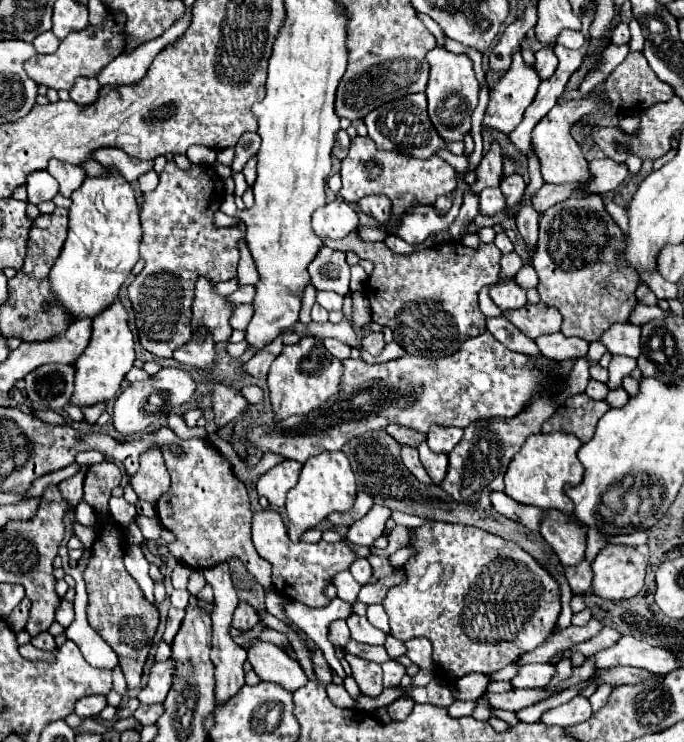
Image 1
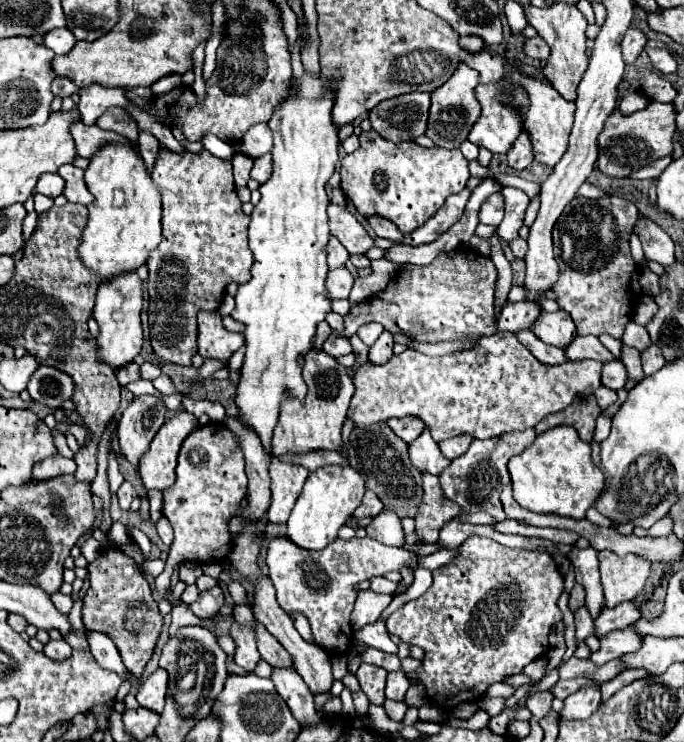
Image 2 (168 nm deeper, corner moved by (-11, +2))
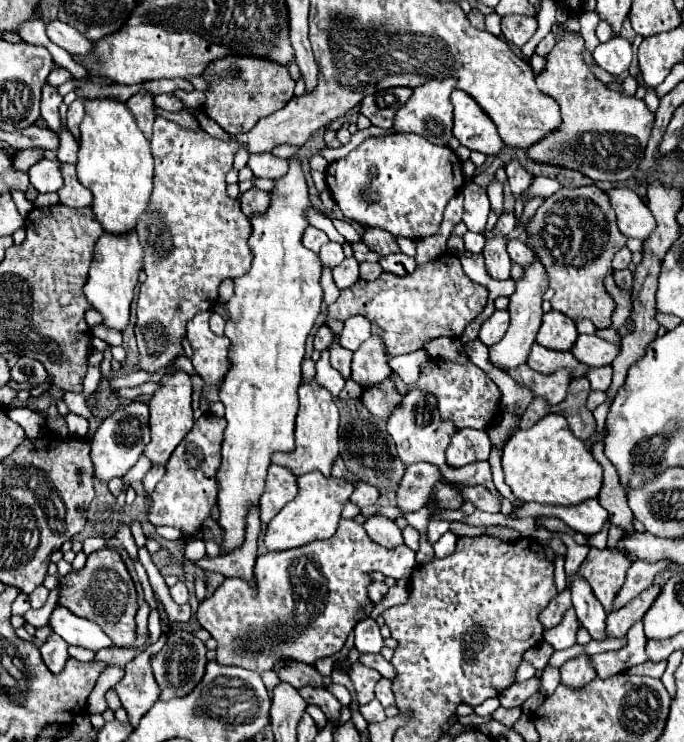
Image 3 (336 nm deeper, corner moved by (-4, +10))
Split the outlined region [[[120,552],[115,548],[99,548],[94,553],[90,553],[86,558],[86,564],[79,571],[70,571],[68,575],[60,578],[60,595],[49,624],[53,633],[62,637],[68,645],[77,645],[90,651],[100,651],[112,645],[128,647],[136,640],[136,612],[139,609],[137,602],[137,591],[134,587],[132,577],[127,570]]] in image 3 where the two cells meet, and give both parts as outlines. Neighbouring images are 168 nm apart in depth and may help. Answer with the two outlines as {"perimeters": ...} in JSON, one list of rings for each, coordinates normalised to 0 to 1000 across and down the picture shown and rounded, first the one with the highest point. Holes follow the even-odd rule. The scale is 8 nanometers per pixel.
{"perimeters":[[[[145,739],[132,745],[115,770],[102,770],[88,779],[83,814],[121,834],[145,842],[165,869],[187,872],[199,863],[200,796],[175,744],[168,739]]],[[[85,814],[76,825],[70,842],[75,844],[77,853],[91,858],[101,871],[113,869],[142,879],[165,869],[145,842],[130,834],[113,832],[102,822]]]]}

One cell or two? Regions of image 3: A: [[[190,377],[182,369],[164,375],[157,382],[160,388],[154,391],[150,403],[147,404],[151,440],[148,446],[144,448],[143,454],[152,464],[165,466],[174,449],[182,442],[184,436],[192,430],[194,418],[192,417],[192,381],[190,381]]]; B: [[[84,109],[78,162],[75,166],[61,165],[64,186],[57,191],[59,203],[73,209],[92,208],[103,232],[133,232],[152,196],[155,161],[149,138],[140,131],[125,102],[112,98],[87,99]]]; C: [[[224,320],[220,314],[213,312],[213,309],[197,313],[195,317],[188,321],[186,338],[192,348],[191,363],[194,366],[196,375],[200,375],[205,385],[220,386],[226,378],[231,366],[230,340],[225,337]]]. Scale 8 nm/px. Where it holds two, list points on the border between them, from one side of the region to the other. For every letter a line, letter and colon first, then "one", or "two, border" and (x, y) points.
A: one
B: two, border (75, 166), (77, 178), (91, 193), (91, 207)
C: two, border (213, 312), (210, 315), (208, 326), (217, 335), (224, 336)

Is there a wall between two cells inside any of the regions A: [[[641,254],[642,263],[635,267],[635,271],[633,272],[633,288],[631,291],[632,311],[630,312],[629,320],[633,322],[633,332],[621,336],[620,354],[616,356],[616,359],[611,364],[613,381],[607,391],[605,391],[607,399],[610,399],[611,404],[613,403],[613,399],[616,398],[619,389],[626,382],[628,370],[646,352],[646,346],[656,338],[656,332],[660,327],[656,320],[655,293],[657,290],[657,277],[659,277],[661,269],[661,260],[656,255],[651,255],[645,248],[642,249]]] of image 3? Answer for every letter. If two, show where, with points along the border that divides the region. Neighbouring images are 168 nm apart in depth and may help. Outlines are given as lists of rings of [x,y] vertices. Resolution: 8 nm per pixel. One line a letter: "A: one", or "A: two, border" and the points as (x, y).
A: one

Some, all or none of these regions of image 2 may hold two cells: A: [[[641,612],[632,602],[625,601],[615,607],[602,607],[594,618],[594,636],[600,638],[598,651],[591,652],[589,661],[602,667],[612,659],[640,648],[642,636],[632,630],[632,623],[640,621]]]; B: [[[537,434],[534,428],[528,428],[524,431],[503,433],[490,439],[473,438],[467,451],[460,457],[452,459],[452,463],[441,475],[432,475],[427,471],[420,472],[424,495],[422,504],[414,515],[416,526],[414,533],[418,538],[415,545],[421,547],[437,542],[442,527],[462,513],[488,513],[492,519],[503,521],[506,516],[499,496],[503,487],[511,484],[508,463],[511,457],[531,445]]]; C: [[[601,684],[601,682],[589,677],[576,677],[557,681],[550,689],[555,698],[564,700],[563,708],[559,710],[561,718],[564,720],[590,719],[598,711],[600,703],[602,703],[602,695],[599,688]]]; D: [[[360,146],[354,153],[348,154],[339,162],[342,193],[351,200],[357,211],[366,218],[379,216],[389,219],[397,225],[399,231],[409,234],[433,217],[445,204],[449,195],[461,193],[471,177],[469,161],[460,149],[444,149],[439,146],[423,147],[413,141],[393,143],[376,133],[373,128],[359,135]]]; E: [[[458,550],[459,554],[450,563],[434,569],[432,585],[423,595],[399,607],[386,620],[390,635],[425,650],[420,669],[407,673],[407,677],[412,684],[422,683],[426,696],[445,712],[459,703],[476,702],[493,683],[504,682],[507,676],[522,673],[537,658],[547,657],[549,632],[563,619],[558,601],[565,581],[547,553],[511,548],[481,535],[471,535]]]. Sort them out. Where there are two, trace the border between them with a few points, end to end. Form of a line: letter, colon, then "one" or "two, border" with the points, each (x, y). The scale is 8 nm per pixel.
A: two, border (630, 626), (609, 632), (600, 638)
B: two, border (438, 475), (442, 492), (464, 512)
C: two, border (598, 687), (596, 685), (579, 687), (564, 700)
D: one
E: one

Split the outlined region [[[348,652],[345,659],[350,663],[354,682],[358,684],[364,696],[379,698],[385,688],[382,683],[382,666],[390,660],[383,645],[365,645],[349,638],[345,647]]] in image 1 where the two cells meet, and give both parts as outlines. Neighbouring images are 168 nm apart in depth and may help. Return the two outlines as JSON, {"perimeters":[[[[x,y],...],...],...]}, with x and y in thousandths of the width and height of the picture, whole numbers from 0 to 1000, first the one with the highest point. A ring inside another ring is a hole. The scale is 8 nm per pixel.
{"perimeters":[[[[510,860],[504,875],[512,883],[519,883],[519,885],[526,885],[526,888],[535,888],[535,891],[544,891],[556,896],[570,889],[560,869],[534,869],[534,867],[522,867],[522,864]]],[[[507,880],[504,885],[506,891],[512,894],[512,902],[515,902],[513,912],[523,922],[528,935],[542,941],[554,941],[563,927],[558,920],[558,898],[512,883],[512,880]]]]}

